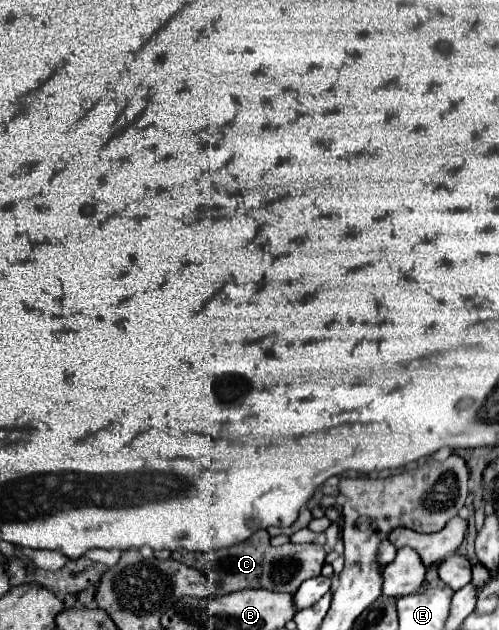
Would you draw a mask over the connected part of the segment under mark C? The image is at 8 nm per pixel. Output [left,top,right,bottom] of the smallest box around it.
[172,530,326,594]

